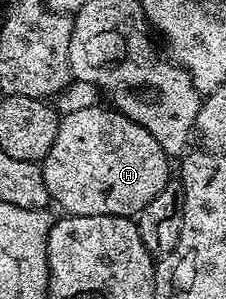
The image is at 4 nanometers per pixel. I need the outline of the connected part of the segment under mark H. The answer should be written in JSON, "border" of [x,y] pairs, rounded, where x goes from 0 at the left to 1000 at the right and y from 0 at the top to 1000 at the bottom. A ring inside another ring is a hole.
{"border":[[[429,351],[398,365],[345,365],[345,378],[310,378],[305,385],[279,388],[257,418],[257,458],[239,458],[239,485],[221,485],[221,512],[204,512],[204,525],[186,538],[195,589],[204,592],[204,632],[212,635],[217,656],[226,656],[239,679],[252,679],[257,689],[288,692],[288,709],[301,719],[597,722],[735,622],[752,595],[752,575],[743,575],[752,522],[717,498],[717,485],[699,485],[699,472],[681,472],[681,458],[664,458],[664,445],[646,445],[646,431],[628,431],[628,418],[575,405],[575,391],[558,391],[535,371],[482,365],[473,355],[465,358],[460,351]]]}

